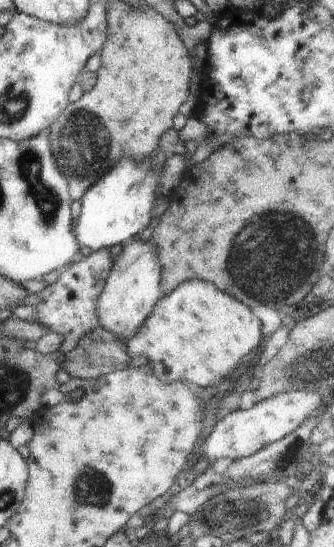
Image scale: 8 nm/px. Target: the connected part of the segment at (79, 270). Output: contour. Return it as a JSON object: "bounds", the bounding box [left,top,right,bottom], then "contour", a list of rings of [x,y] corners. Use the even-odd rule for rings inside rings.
{"bounds":[32,248,113,354],"contour":[[[109,248],[81,253],[63,269],[58,280],[48,282],[46,288],[39,292],[41,300],[32,306],[36,311],[33,322],[46,328],[48,333],[62,336],[59,350],[64,354],[69,353],[86,333],[97,332],[100,328],[97,302],[113,263]]]}

